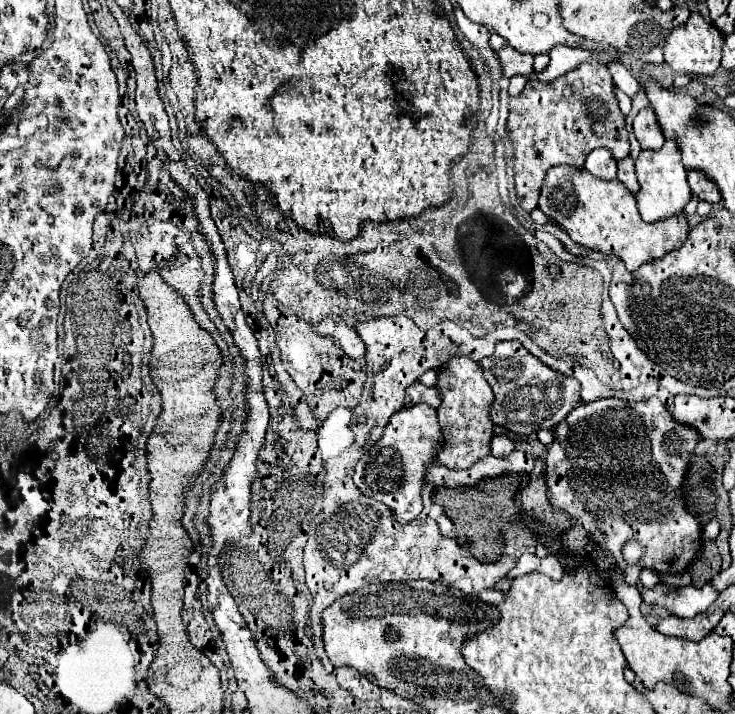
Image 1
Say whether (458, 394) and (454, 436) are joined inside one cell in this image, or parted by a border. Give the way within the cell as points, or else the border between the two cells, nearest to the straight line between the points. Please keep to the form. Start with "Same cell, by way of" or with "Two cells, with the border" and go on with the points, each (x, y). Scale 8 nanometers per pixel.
Same cell, by way of (454, 415)

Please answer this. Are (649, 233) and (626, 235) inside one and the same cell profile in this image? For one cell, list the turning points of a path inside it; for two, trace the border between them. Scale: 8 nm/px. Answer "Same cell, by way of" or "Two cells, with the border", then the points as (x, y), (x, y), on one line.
Same cell, by way of (638, 234)

